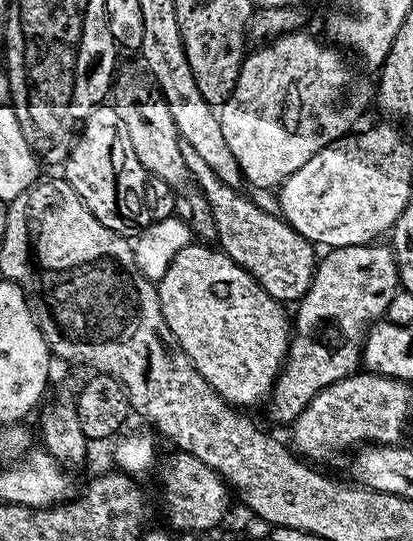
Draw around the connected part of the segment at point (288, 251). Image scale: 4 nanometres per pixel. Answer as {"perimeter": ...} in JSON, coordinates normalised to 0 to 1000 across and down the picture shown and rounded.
{"perimeter":[[[436,259],[436,277],[446,285],[446,307],[455,307],[460,333],[489,355],[501,368],[504,381],[513,388],[513,405],[521,410],[523,451],[571,492],[600,499],[639,536],[659,551],[676,558],[719,558],[734,543],[755,529],[755,514],[765,494],[763,453],[751,449],[707,418],[683,405],[680,397],[642,392],[620,381],[620,373],[603,360],[596,362],[586,351],[562,348],[533,329],[523,329],[504,299],[494,299],[492,288],[455,262]]]}

